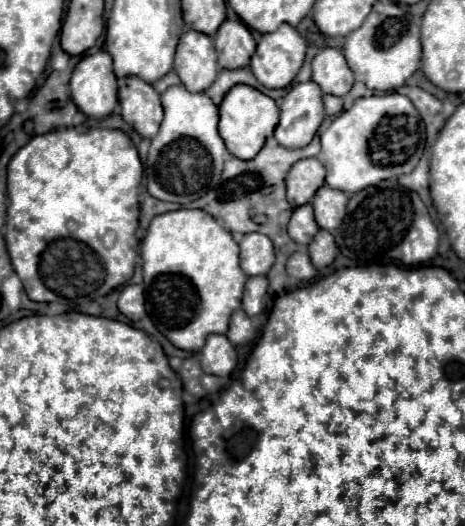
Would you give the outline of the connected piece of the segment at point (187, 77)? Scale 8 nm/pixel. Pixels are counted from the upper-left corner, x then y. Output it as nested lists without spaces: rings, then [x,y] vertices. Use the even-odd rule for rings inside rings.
[[[185,31],[179,39],[175,65],[187,91],[205,91],[217,79],[217,51],[213,37],[199,31]]]

